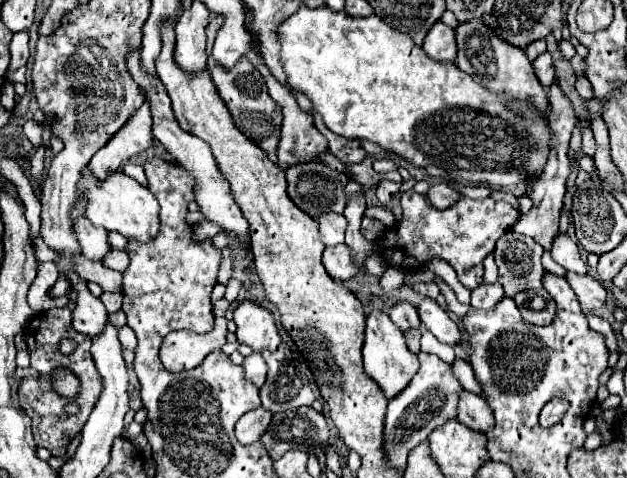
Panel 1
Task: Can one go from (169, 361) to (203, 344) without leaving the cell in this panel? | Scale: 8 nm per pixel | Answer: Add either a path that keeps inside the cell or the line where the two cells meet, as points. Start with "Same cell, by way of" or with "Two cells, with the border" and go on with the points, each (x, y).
Same cell, by way of (184, 349)

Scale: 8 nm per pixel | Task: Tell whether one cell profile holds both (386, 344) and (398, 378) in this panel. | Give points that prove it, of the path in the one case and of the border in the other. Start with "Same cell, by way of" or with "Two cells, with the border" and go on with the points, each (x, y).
Same cell, by way of (389, 361)

